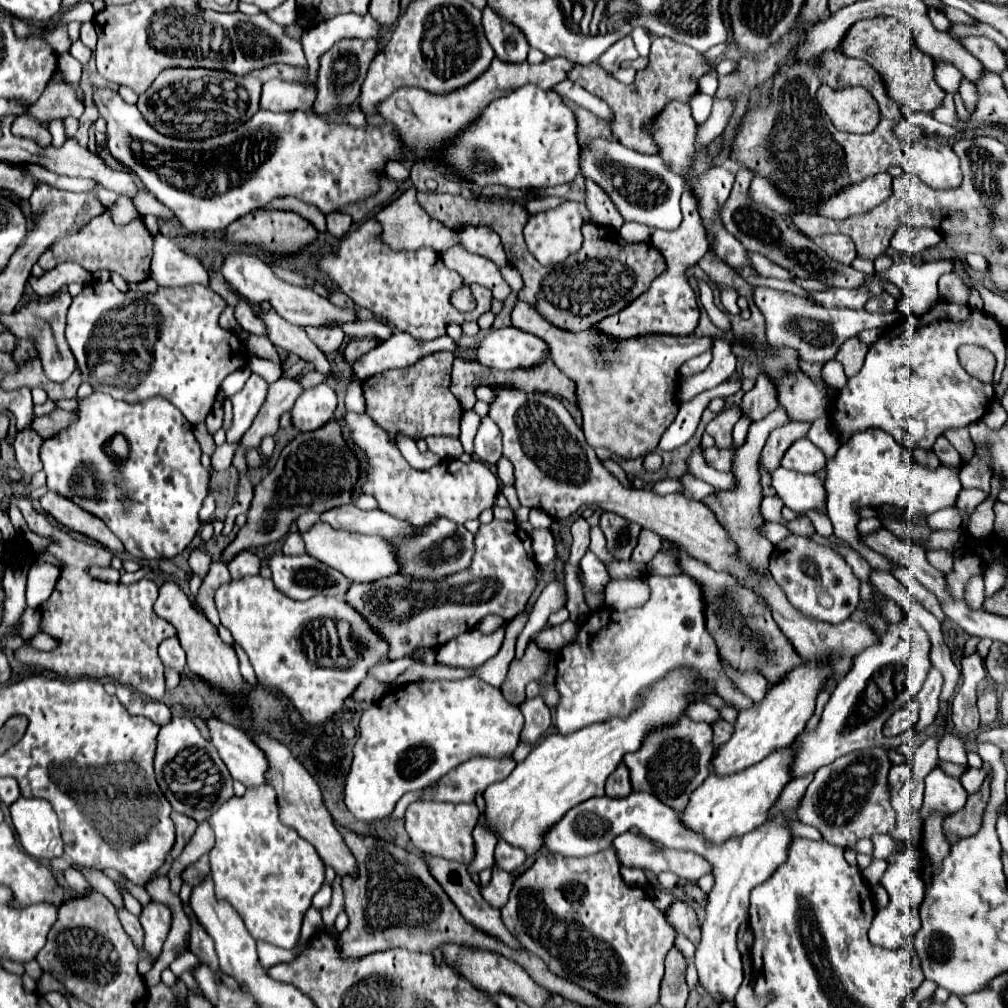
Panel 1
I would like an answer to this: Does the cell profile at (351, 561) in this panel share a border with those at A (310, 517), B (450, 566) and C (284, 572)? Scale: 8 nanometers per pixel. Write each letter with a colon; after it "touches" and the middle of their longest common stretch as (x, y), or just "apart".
A: touches (310, 528)
B: touches (371, 535)
C: touches (329, 565)

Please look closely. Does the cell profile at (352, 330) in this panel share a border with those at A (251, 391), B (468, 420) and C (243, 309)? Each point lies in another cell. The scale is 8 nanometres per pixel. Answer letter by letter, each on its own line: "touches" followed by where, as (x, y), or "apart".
A: apart
B: apart
C: apart

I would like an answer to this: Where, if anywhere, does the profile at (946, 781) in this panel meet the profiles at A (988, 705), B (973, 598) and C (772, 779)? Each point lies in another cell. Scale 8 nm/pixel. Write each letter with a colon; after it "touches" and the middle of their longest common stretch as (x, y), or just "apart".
A: apart
B: apart
C: apart

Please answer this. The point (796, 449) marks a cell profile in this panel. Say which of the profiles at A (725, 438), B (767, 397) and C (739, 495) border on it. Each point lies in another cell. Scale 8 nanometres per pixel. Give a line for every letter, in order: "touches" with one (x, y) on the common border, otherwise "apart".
A: apart
B: apart
C: apart

